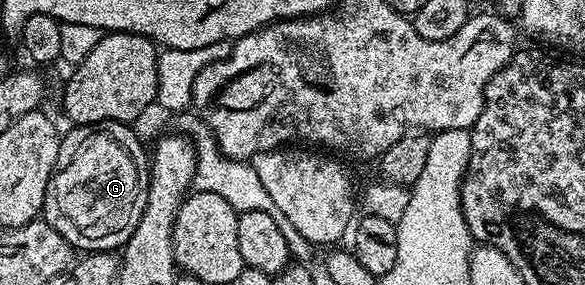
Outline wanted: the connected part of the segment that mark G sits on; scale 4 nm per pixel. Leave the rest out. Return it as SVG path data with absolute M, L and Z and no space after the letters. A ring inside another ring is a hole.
M92 122L89 126L74 125L73 130L64 131L61 143L59 144L59 156L49 180L49 193L45 195L46 207L53 206L54 218L51 218L51 224L63 240L67 240L73 245L74 251L77 252L117 252L126 246L132 233L135 232L136 225L143 216L144 208L148 204L148 186L150 173L150 155L141 147L141 142L137 139L137 134L133 131L132 125L124 122Z

